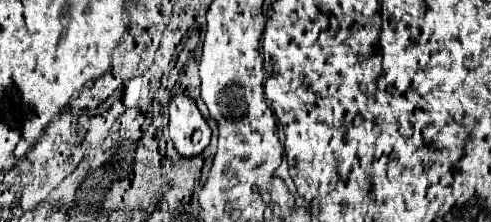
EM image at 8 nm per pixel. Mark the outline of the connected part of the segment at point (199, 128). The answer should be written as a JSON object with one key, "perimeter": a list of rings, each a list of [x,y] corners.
{"perimeter":[[[174,95],[168,103],[170,111],[170,139],[180,155],[194,157],[210,143],[210,125],[198,111],[194,99]]]}

